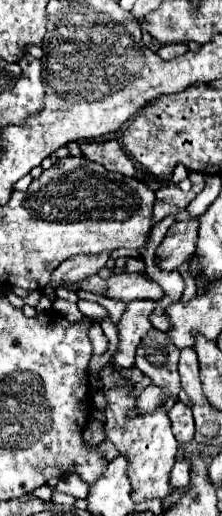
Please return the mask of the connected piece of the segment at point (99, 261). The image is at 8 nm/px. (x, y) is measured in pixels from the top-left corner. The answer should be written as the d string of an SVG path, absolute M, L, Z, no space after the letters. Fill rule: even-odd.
M110 254L102 256L78 256L74 260L66 260L66 264L60 264L58 270L50 276L50 282L46 288L56 290L60 284L76 284L82 282L84 278L96 274L100 268L106 266Z

